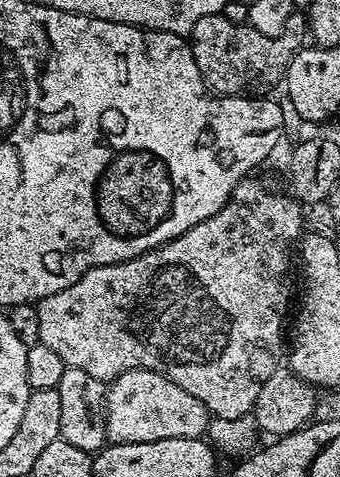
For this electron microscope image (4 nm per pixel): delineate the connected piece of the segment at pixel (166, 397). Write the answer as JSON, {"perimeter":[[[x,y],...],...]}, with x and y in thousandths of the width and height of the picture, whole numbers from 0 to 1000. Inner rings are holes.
{"perimeter":[[[374,778],[318,801],[309,820],[309,914],[338,933],[600,918],[615,906],[618,881],[609,853],[597,853],[574,828],[456,778]]]}

